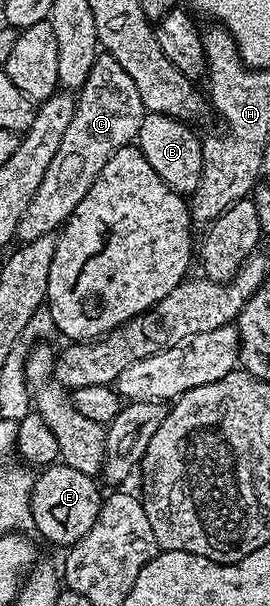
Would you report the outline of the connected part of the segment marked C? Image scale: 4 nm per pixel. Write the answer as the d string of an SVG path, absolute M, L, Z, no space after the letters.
M107 53L97 54L94 61L94 69L90 69L90 77L86 77L86 85L78 93L74 118L70 121L70 126L66 128L66 133L62 137L62 142L58 144L58 153L54 153L54 161L50 161L50 166L46 168L46 177L42 177L42 185L38 185L38 193L26 205L26 213L22 213L22 221L18 221L16 226L16 239L21 244L32 243L38 237L59 232L70 213L78 209L78 201L90 193L90 185L102 173L102 165L118 153L118 149L129 146L139 136L140 126L144 120L146 112L142 105L142 97L138 97L138 88L134 86L134 81L114 57Z

